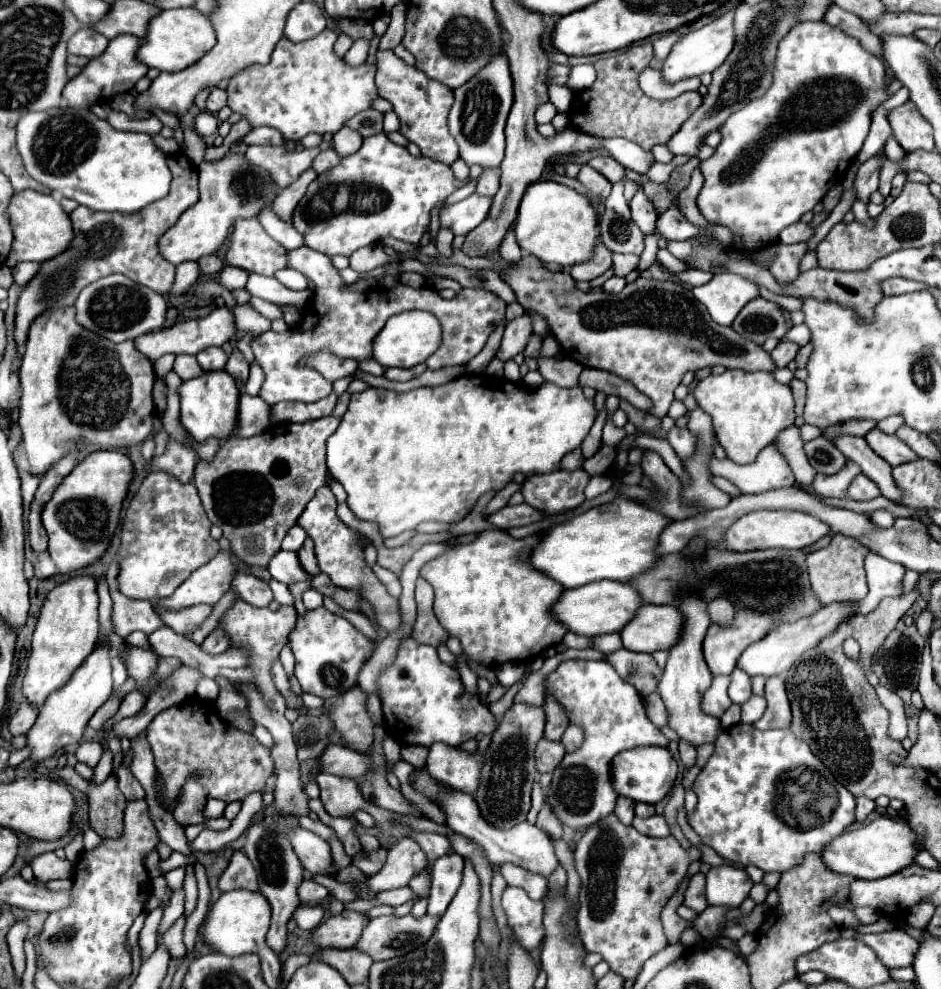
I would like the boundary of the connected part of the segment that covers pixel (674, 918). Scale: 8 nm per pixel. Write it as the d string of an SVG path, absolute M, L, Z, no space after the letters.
M686 875L678 887L678 891L670 897L670 901L666 903L664 911L662 911L662 923L664 923L664 933L668 937L668 943L676 943L682 935L682 931L688 927L688 921L684 921L682 917L678 917L676 909L682 905L682 897L684 897L684 891L688 887L688 879L690 875Z

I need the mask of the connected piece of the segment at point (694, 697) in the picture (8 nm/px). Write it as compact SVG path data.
M680 601L678 609L684 613L686 625L680 643L670 649L666 669L658 685L658 693L664 699L666 709L670 713L668 725L678 733L680 739L688 741L692 747L700 747L704 743L714 743L720 729L720 719L706 715L700 707L700 699L712 683L712 673L702 655L702 639L710 627L710 617L706 613L706 601Z

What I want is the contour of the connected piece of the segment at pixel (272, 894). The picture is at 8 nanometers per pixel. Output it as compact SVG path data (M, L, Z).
M286 815L278 817L266 817L266 825L250 825L246 833L246 849L244 853L252 861L258 881L260 881L260 893L268 899L272 907L272 925L268 931L268 945L280 953L286 947L286 923L292 917L292 913L298 909L300 899L298 899L298 885L304 881L302 879L302 865L298 857L292 853L292 845L288 845L286 833L288 829L298 827L298 821Z

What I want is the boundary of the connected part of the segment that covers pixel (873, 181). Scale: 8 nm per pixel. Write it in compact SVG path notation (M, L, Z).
M874 155L870 157L856 175L854 187L856 187L856 197L862 201L868 201L870 193L874 193L878 189L878 177L880 177L880 167L882 167L882 157Z

